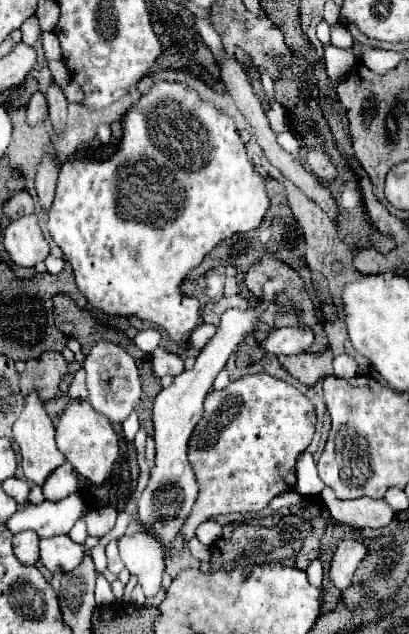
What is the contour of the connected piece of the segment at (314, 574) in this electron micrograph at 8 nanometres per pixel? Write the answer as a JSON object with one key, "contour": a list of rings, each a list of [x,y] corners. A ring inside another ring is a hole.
{"contour":[[[314,558],[312,562],[310,562],[310,566],[308,566],[308,580],[312,582],[312,584],[320,584],[322,582],[322,576],[324,576],[324,568],[322,568],[322,560],[320,558]]]}

